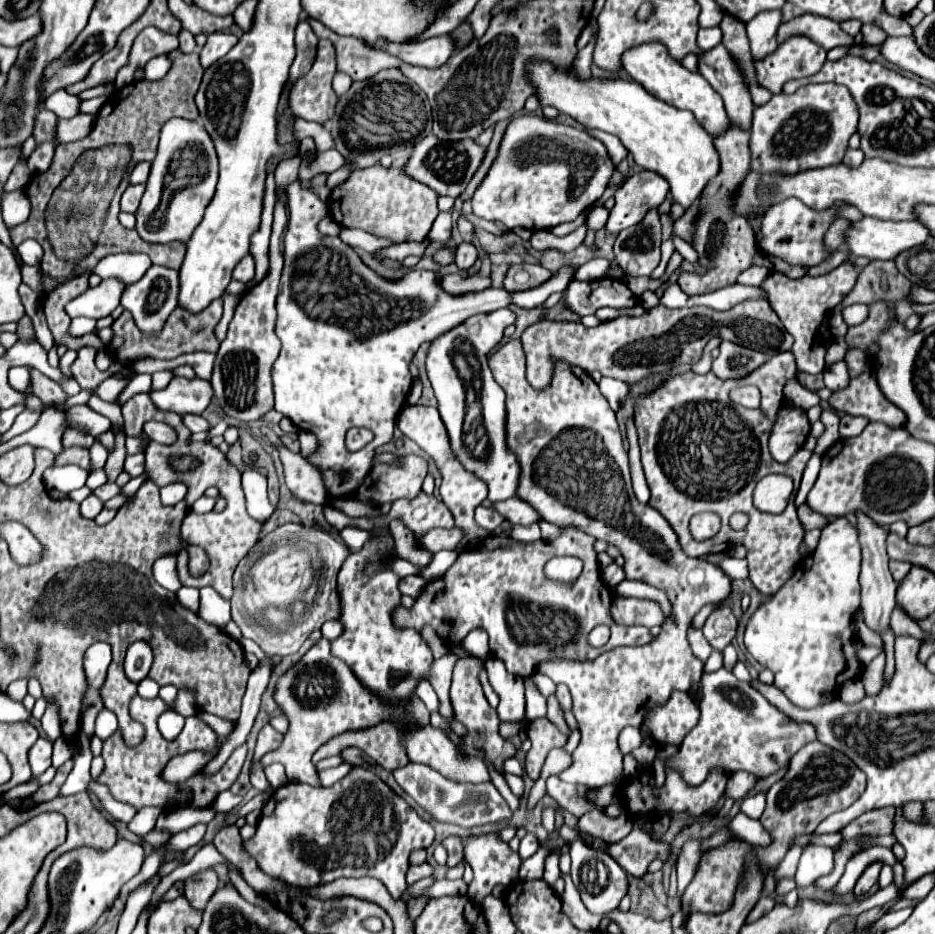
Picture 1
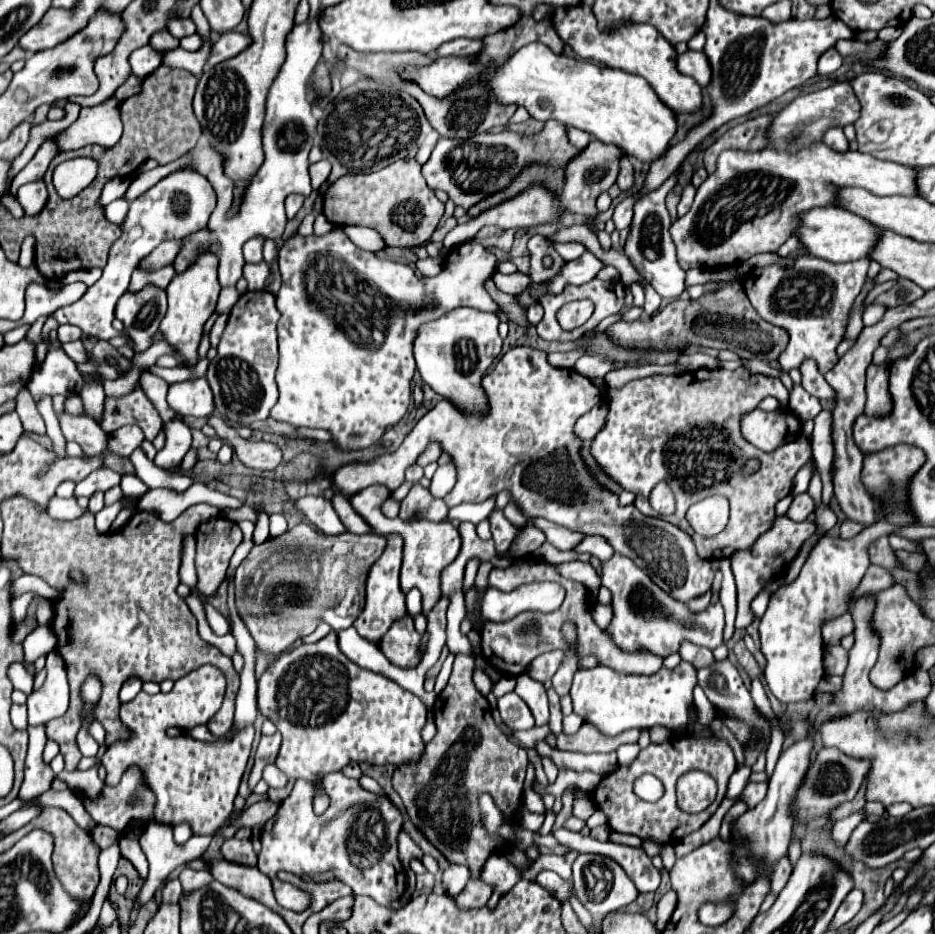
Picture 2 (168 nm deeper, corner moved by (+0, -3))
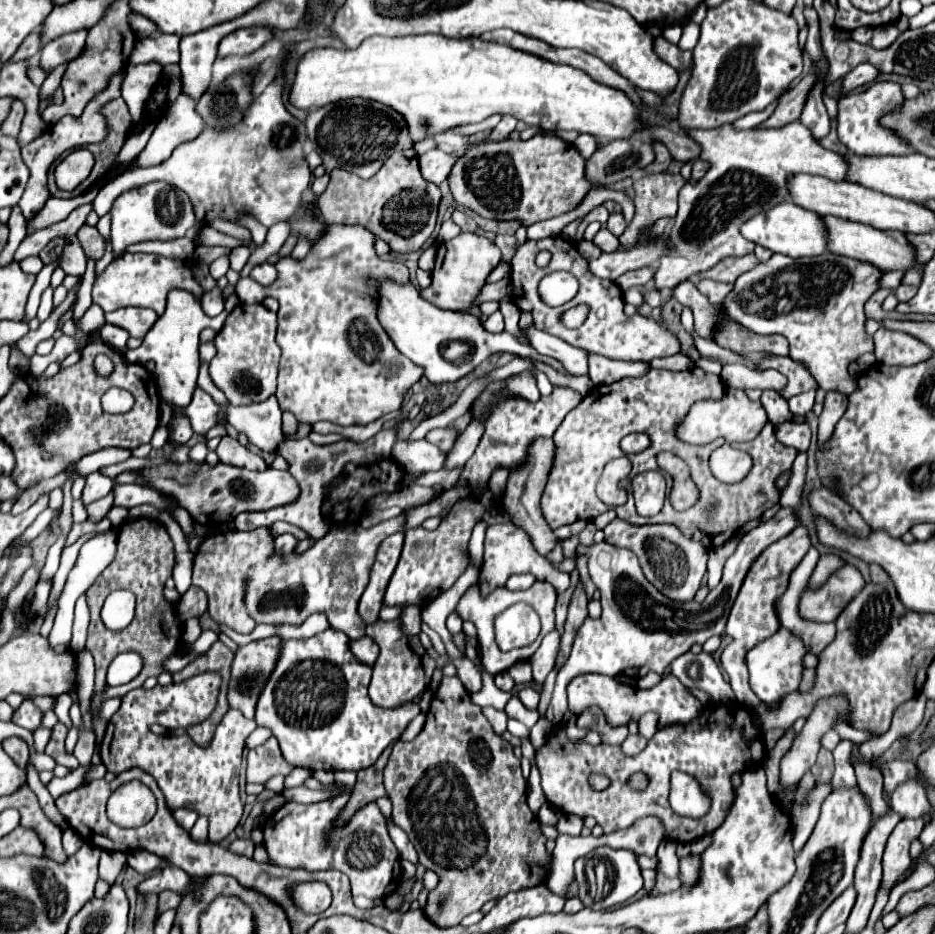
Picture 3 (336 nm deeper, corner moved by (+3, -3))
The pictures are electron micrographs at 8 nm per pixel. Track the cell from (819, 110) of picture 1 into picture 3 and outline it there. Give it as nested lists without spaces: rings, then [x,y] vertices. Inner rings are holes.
[[[861,63],[861,65],[857,65],[851,73],[845,75],[845,79],[843,79],[843,91],[851,91],[851,89],[855,89],[857,85],[873,83],[877,77],[879,77],[879,69],[875,69],[875,67],[869,65],[869,63]]]

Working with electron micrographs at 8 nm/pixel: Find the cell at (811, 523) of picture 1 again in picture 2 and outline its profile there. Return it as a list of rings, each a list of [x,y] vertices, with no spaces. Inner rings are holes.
[[[778,517],[776,525],[772,525],[766,533],[762,534],[756,541],[752,551],[736,551],[730,561],[732,561],[732,573],[736,577],[736,587],[738,587],[738,615],[736,615],[736,627],[748,627],[754,619],[750,611],[750,601],[760,593],[764,581],[770,577],[778,577],[786,571],[788,563],[796,557],[798,549],[802,543],[816,531],[816,525],[810,521],[792,521],[788,517]]]

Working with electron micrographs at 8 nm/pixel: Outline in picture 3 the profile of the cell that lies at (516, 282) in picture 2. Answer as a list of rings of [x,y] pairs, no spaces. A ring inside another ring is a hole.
[[[509,277],[497,281],[497,283],[489,283],[475,297],[473,305],[481,305],[485,301],[503,301],[503,299],[509,299],[509,289],[513,289],[513,285],[509,285]]]

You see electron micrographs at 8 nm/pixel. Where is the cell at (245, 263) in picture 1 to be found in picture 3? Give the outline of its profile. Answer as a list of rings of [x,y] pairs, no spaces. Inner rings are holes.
[[[263,263],[263,265],[257,265],[251,271],[251,277],[261,285],[271,285],[277,279],[277,269],[273,265],[269,265],[269,263]]]

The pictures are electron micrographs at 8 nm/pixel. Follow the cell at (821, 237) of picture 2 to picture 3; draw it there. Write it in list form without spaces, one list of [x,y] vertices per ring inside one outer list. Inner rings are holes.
[[[779,203],[771,209],[755,213],[739,227],[739,231],[755,245],[763,245],[773,253],[783,253],[789,257],[813,257],[825,251],[825,227],[821,225],[821,215],[797,209],[797,205],[791,203]]]

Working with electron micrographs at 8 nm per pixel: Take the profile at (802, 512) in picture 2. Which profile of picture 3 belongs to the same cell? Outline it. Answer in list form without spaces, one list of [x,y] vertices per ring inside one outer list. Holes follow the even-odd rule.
[[[789,507],[779,509],[771,519],[763,521],[757,529],[745,533],[735,549],[735,553],[727,559],[723,569],[721,583],[707,595],[703,603],[695,601],[671,601],[661,595],[643,575],[639,561],[629,549],[621,549],[609,543],[597,543],[593,547],[579,545],[577,553],[589,557],[589,575],[597,589],[601,591],[603,615],[599,619],[587,617],[579,627],[571,655],[565,665],[557,673],[557,683],[553,689],[551,703],[547,707],[547,721],[559,725],[563,715],[567,713],[567,685],[573,677],[583,673],[601,673],[601,675],[621,675],[629,679],[645,677],[649,671],[663,677],[667,665],[679,655],[687,653],[691,645],[703,645],[709,637],[721,635],[725,631],[725,621],[729,617],[729,609],[735,603],[735,597],[741,589],[741,583],[751,569],[753,561],[775,541],[789,535],[797,527],[797,519]]]

